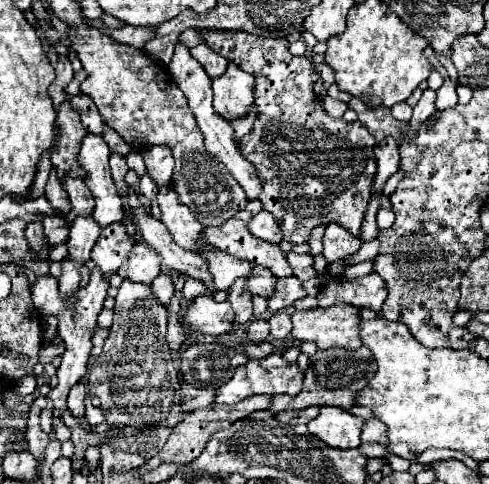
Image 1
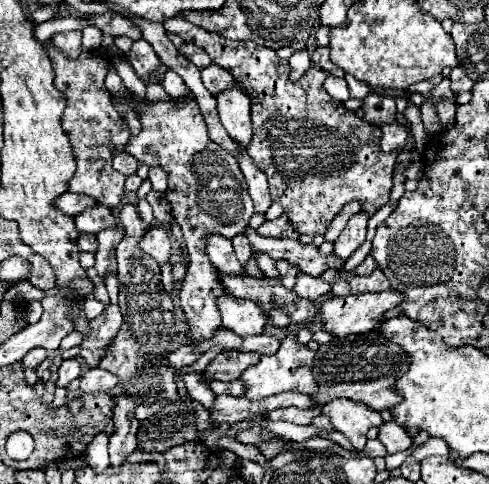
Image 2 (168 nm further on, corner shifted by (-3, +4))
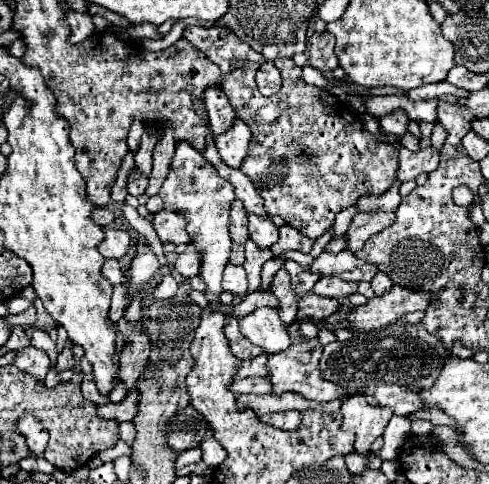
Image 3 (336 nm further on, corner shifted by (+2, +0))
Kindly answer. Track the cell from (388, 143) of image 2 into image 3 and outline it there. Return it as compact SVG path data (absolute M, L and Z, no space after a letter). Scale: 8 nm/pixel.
M393 110L391 114L379 118L379 124L381 124L383 132L387 132L387 134L395 134L395 136L403 136L403 134L407 132L409 118L407 118L405 110Z

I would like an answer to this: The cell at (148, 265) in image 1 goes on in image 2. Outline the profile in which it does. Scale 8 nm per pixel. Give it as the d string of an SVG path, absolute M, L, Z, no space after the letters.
M170 224L162 226L152 226L146 236L140 242L142 250L156 258L160 264L170 260L170 250L172 250L172 240L170 240Z

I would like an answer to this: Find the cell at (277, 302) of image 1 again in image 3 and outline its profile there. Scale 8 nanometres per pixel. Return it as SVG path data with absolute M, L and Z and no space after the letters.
M323 276L311 290L313 294L319 294L319 296L325 296L325 298L345 298L353 292L357 292L357 284L355 282L345 282L345 280L339 280L337 276Z

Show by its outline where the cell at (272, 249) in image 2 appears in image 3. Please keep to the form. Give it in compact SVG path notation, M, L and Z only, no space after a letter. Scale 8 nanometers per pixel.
M343 250L339 254L323 252L319 254L313 264L309 266L313 274L321 276L337 276L349 282L359 282L359 280L371 280L377 274L377 268L369 262L363 262L355 258L351 252Z

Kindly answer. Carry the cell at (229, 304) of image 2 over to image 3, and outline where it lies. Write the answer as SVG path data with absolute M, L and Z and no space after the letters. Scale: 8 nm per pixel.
M257 308L255 312L239 318L239 328L247 340L251 340L255 346L265 348L269 354L281 352L291 344L287 326L279 320L277 308Z

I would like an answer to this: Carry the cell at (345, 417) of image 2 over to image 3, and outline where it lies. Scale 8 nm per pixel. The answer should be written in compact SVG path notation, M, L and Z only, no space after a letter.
M351 396L341 406L341 430L355 434L355 452L367 454L375 438L379 438L393 416L389 408L369 406L363 396Z

